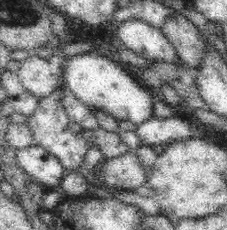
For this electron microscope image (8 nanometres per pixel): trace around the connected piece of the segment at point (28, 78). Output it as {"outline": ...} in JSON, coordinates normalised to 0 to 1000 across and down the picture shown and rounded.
{"outline":[[[137,230],[93,274],[70,326],[110,391],[176,430],[203,422],[256,370],[260,330],[233,322],[225,287],[211,252],[176,252]]]}

